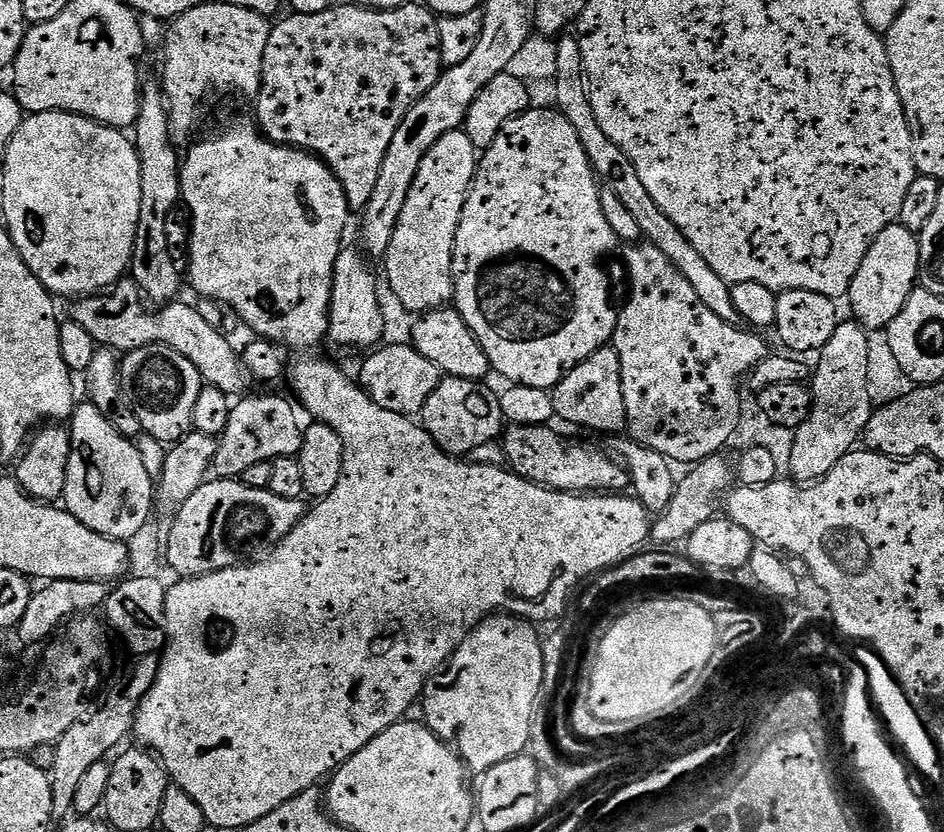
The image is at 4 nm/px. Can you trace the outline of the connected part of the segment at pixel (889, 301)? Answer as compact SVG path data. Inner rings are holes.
M899 222L886 226L878 238L866 250L866 258L862 258L862 266L858 266L858 274L854 274L854 282L850 282L850 290L846 303L852 307L855 323L865 330L872 328L887 329L894 318L906 306L906 298L910 298L912 289L917 287L920 275L920 237L915 232L906 230Z

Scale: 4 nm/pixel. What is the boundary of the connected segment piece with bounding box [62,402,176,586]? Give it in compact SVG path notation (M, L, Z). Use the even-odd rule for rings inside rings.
M91 402L77 403L70 431L72 441L70 462L66 466L63 507L94 533L110 540L130 542L131 577L153 579L165 586L175 581L176 575L168 567L171 521L165 518L155 526L154 531L142 531L154 505L154 480L146 472L137 445L114 430L114 426L102 418L102 412ZM140 531L141 538L134 539Z

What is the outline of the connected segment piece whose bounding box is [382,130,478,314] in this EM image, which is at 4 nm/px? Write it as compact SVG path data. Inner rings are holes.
M457 130L438 138L430 146L430 154L422 158L422 166L418 166L418 178L410 186L402 218L398 218L388 253L382 258L397 302L411 314L432 312L453 303L452 251L477 163L478 149L474 142L470 142L465 132Z

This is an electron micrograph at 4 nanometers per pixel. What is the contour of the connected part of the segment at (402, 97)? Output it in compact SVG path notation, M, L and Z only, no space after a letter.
M340 2L336 7L321 12L288 14L285 20L271 25L272 33L266 42L266 54L262 58L262 82L254 100L255 123L265 140L273 140L276 144L283 144L290 148L302 148L314 156L319 156L324 161L324 165L338 178L338 182L342 182L342 190L348 199L349 209L363 210L368 207L370 194L374 194L374 185L378 182L378 170L382 170L382 158L386 158L386 149L394 138L394 130L402 126L402 118L406 118L408 111L422 99L426 90L430 90L430 86L434 86L434 82L438 82L440 77L442 71L442 54L438 42L440 20L431 8L423 3L420 4L406 2L397 8L364 8L359 2L352 2L352 4Z

